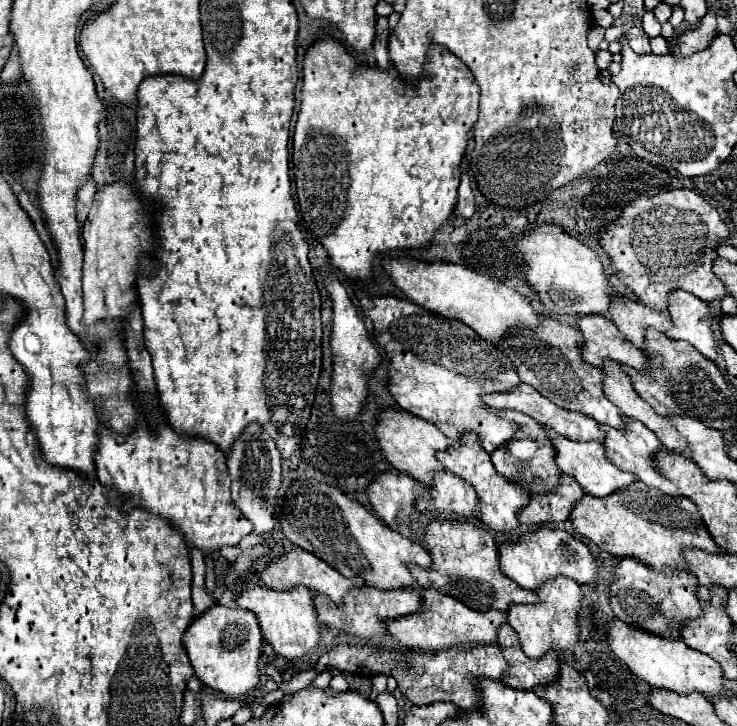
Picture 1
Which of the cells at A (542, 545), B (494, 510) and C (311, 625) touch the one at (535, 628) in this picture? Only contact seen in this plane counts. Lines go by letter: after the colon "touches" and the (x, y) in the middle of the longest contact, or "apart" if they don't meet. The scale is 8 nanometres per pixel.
A: touches (558, 578)
B: apart
C: apart

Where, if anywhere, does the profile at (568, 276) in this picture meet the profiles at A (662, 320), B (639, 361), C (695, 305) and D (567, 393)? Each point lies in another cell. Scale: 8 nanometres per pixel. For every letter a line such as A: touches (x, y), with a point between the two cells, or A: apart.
A: touches (610, 304)
B: touches (594, 314)
C: apart
D: touches (550, 314)

